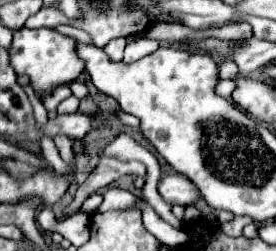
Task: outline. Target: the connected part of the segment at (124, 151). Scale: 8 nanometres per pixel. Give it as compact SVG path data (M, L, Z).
M119 135L115 141L111 141L105 149L103 149L103 157L117 157L121 161L131 161L137 159L141 163L145 163L147 173L151 177L151 181L159 181L161 179L161 171L159 171L159 163L157 157L149 151L145 151L145 147L141 147L139 143L133 141L131 135Z

